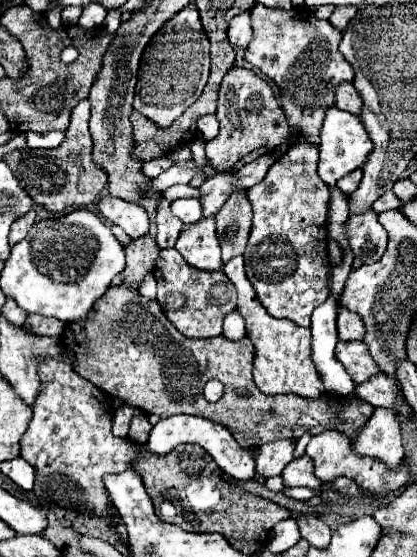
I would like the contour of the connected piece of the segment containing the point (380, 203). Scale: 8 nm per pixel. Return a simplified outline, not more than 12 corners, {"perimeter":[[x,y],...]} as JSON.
{"perimeter":[[389,190],[375,202],[375,212],[399,208],[399,198]]}

